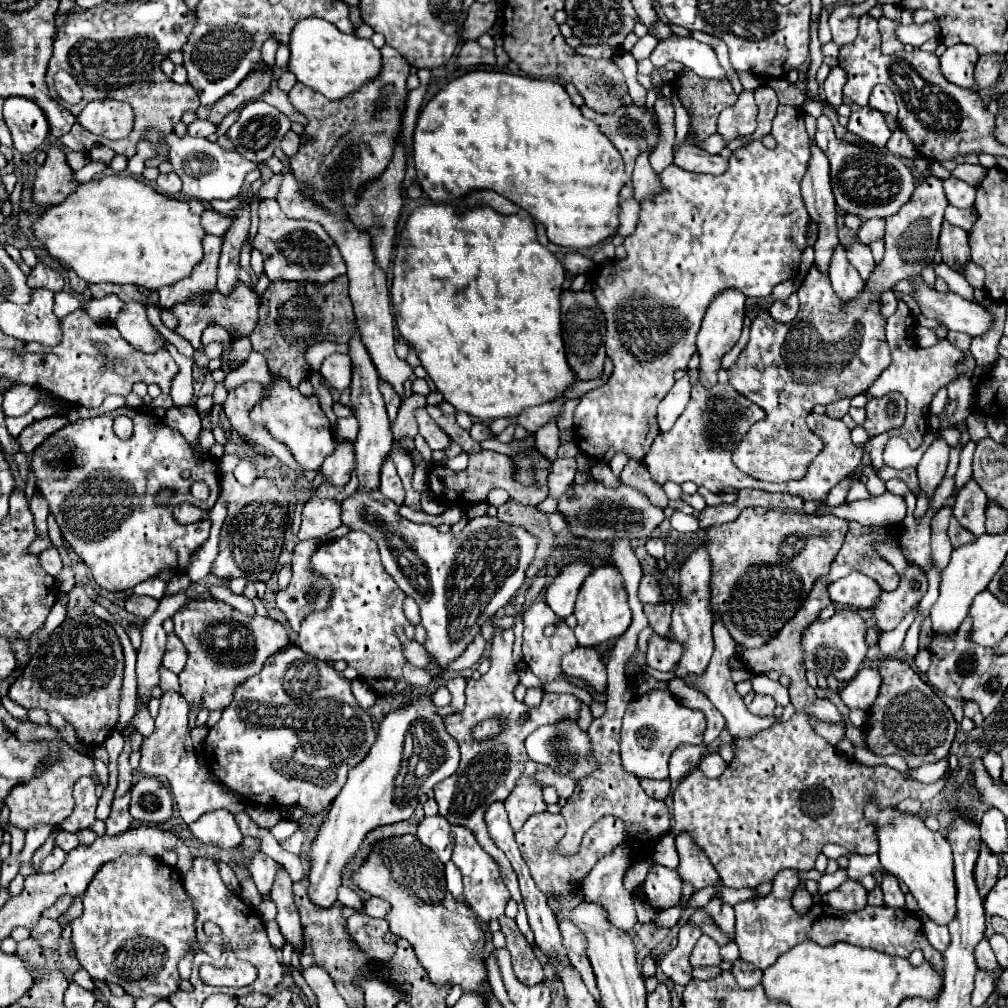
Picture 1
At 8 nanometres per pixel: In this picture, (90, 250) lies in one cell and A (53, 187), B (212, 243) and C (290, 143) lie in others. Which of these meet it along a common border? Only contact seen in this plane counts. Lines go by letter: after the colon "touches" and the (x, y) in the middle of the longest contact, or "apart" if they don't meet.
A: touches (63, 201)
B: touches (194, 268)
C: apart

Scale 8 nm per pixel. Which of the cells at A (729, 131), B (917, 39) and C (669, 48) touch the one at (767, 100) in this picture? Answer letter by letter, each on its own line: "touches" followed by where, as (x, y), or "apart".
A: touches (757, 112)
B: apart
C: apart

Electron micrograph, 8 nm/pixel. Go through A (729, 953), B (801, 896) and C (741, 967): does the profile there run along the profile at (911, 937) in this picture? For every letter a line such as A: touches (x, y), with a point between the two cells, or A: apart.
A: touches (738, 947)
B: touches (794, 908)
C: touches (752, 964)

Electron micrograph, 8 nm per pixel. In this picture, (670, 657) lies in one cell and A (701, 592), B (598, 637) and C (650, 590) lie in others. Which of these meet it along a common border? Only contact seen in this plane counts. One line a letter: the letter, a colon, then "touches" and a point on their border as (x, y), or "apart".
A: touches (676, 643)
B: apart
C: apart

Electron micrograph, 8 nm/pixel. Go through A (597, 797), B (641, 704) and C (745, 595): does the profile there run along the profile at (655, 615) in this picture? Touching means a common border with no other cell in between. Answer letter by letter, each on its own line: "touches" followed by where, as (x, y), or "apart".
A: touches (645, 615)
B: apart
C: apart

